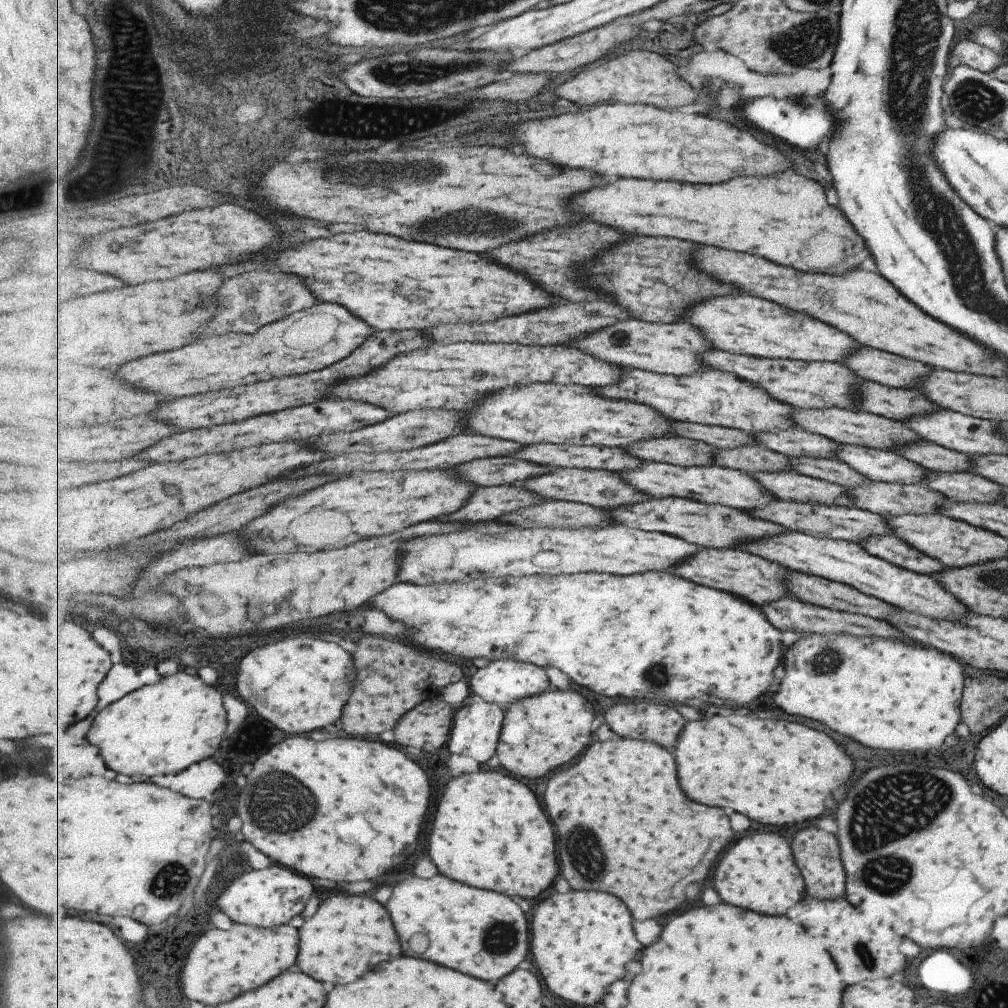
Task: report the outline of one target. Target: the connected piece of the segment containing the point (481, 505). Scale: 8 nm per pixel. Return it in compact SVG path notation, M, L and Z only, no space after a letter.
M523 484L517 485L502 485L500 487L479 487L479 490L471 496L471 500L467 502L461 510L450 514L449 517L441 517L443 522L489 522L496 520L511 514L511 512L517 512L517 510L523 510L523 508L529 508L529 506L537 506L537 504L543 504L547 502L547 498L535 493L527 486Z

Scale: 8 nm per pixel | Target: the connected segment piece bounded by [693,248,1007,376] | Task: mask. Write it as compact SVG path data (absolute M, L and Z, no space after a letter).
M697 248L697 252L693 254L695 266L701 272L721 282L735 284L745 295L777 302L795 312L811 314L813 318L835 326L837 330L843 330L843 334L851 334L851 338L855 338L855 342L863 346L899 354L903 358L929 364L935 369L961 370L985 376L1007 374L1001 358L987 354L987 350L977 346L973 340L923 314L919 308L907 302L887 280L873 272L855 270L855 274L843 274L835 278L827 274L803 274L795 268L785 268L765 258L719 248Z

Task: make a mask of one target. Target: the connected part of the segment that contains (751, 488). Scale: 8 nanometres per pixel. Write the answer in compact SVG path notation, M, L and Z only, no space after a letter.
M647 461L647 464L635 470L627 470L620 474L623 474L623 478L627 478L627 482L631 482L631 486L653 497L683 497L708 505L727 505L745 511L761 510L764 506L769 506L771 502L779 500L775 494L771 494L771 490L767 490L767 486L763 486L763 482L755 478L753 473L719 465L684 467L671 463Z

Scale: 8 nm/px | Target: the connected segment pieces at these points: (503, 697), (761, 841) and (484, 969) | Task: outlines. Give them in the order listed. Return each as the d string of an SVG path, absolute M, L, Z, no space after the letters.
M497 660L491 662L489 666L477 670L469 682L473 695L479 695L482 699L502 707L504 711L509 710L509 706L515 704L515 700L521 698L531 698L537 692L543 692L551 688L547 672L535 664L525 664L525 662L515 662L515 660Z
M755 832L741 838L719 863L713 884L719 896L735 906L743 906L763 914L787 914L806 890L806 879L796 862L793 846L777 832Z
M409 874L393 886L387 908L395 918L395 930L403 938L403 952L407 956L425 956L491 982L511 974L529 956L527 916L507 894L471 888L447 876L423 880Z

